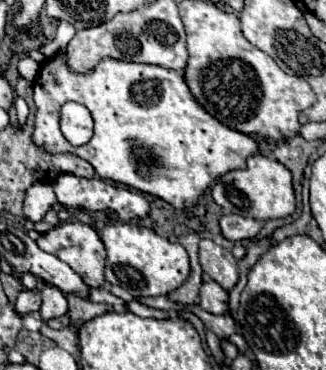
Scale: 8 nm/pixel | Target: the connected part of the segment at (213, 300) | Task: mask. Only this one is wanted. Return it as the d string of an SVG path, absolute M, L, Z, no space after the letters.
M206 280L200 288L200 306L210 314L226 314L228 306L228 292L214 280Z

